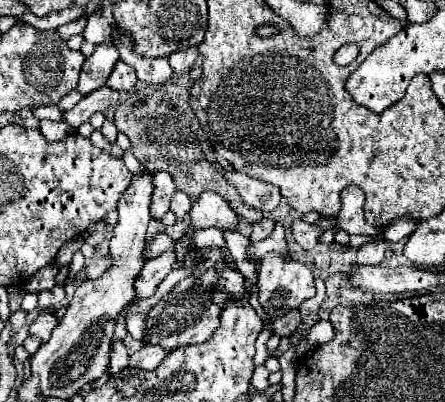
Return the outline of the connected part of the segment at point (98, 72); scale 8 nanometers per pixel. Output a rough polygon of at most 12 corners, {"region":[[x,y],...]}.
{"region":[[98,45],[82,65],[76,91],[88,95],[106,85],[118,51]]}

